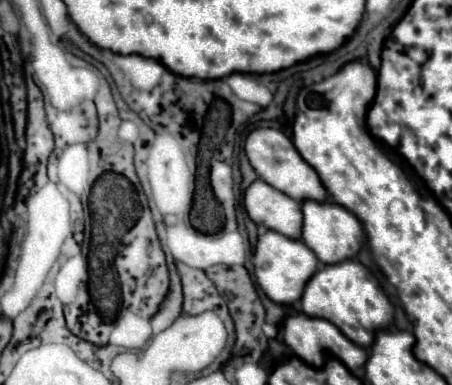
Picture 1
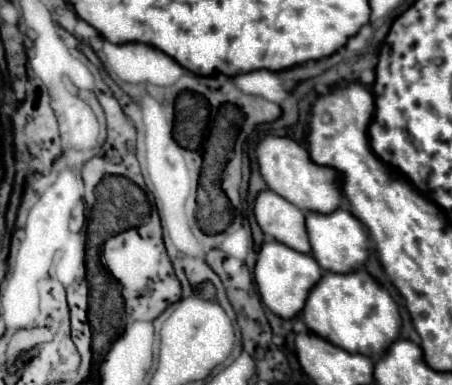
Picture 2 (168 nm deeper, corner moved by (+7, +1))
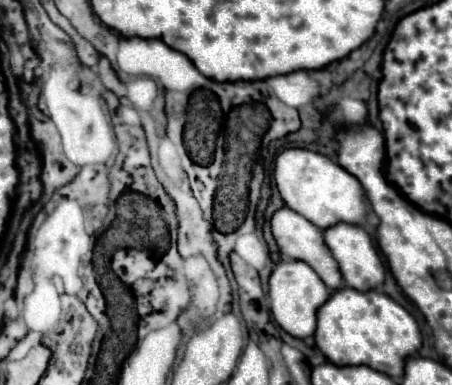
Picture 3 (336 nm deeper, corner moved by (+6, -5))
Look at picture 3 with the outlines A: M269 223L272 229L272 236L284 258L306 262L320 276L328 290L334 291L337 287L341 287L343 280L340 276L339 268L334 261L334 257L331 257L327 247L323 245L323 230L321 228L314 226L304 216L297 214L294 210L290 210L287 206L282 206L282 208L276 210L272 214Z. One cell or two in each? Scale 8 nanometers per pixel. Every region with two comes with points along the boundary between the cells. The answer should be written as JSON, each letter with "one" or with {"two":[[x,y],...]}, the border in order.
{"A":"one"}

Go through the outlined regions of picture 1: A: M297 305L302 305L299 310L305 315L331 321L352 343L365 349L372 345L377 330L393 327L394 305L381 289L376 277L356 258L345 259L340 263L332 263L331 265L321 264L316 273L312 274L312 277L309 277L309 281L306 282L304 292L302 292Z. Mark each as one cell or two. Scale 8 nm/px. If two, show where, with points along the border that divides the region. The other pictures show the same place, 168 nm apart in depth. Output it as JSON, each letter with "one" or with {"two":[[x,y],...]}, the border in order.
{"A":"one"}

